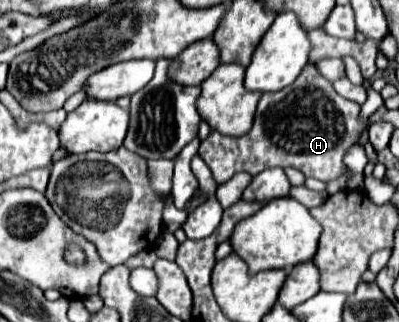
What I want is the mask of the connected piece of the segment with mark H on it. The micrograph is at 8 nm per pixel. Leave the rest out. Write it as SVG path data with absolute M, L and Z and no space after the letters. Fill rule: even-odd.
M308 64L292 86L262 94L254 126L248 134L234 138L210 130L200 144L200 158L210 168L217 185L242 170L256 176L274 166L294 166L302 170L306 178L328 182L344 172L342 158L366 128L366 124L358 122L358 112L360 104L336 94L332 84Z

